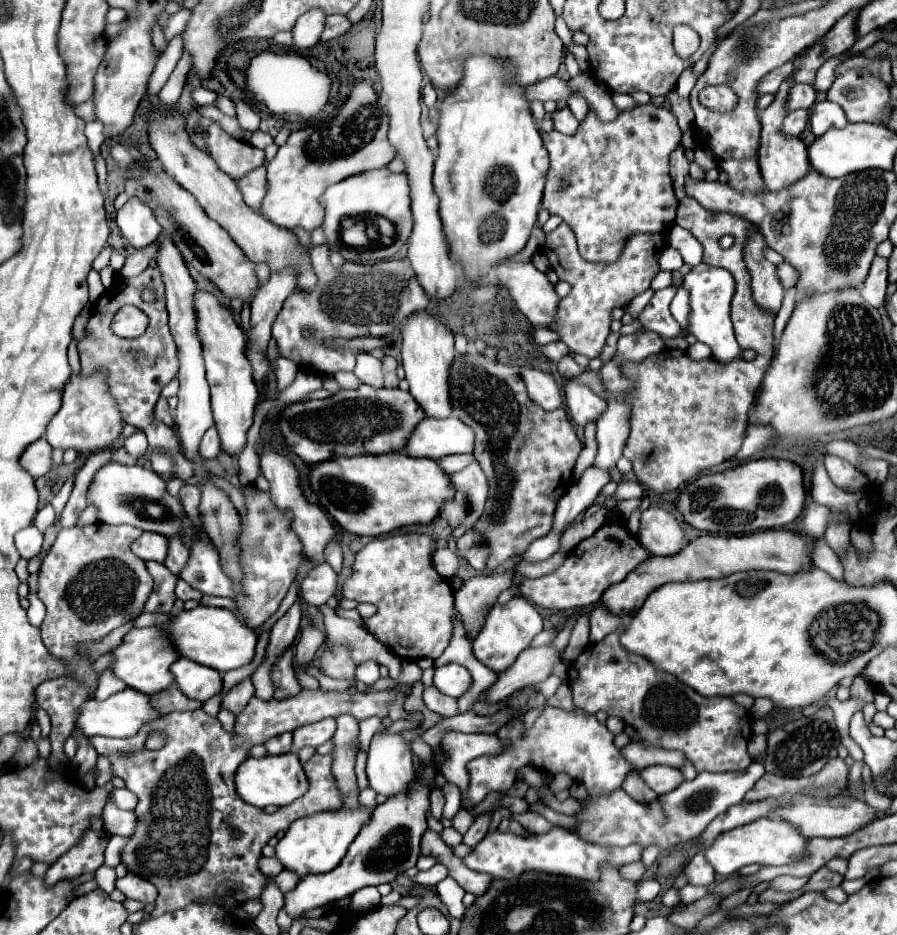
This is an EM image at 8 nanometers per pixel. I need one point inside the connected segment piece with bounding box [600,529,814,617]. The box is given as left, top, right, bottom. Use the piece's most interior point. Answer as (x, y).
(713, 556)

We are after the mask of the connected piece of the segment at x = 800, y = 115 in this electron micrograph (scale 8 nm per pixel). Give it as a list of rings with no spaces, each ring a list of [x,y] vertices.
[[[794,109],[788,113],[788,117],[784,119],[784,133],[786,135],[800,135],[806,127],[808,121],[808,111],[806,109]]]

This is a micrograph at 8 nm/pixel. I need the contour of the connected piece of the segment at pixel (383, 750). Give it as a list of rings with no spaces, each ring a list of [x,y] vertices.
[[[400,733],[374,735],[368,749],[366,775],[370,787],[386,797],[410,791],[408,787],[414,785],[412,751]]]

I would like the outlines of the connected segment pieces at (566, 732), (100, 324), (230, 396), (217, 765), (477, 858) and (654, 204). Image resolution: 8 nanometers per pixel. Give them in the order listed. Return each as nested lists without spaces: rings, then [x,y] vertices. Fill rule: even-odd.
[[[546,705],[530,729],[526,729],[522,719],[516,719],[516,727],[514,723],[508,723],[498,729],[496,735],[500,741],[508,741],[508,745],[504,745],[498,755],[482,755],[466,765],[468,789],[462,795],[462,801],[468,799],[472,809],[476,809],[490,791],[510,789],[516,779],[516,771],[526,765],[540,769],[546,775],[566,773],[574,781],[582,783],[590,797],[618,791],[624,779],[636,771],[634,765],[626,761],[622,751],[614,745],[614,735],[606,729],[606,725],[590,713],[582,713],[580,709],[564,711],[560,707]]]
[[[148,267],[148,271],[142,271],[136,277],[118,279],[110,289],[106,289],[102,293],[102,297],[92,305],[92,319],[88,321],[88,333],[78,343],[78,351],[80,351],[82,373],[92,373],[98,365],[102,365],[110,371],[112,395],[116,397],[116,401],[120,405],[120,411],[124,413],[124,421],[134,425],[134,427],[140,427],[146,433],[150,449],[152,447],[168,449],[176,457],[176,471],[174,473],[182,481],[188,481],[192,477],[192,465],[182,457],[174,431],[168,425],[164,425],[162,421],[156,421],[156,417],[152,413],[162,387],[172,377],[176,377],[176,373],[178,373],[176,345],[174,345],[174,339],[172,339],[170,329],[168,329],[168,313],[166,313],[166,301],[164,301],[164,281],[160,277],[160,271],[156,271],[156,267]],[[142,287],[154,287],[156,293],[158,293],[158,303],[144,303],[140,299]],[[124,305],[134,305],[134,307],[142,309],[148,315],[150,325],[148,325],[148,329],[142,337],[120,339],[110,331],[112,317]]]
[[[198,291],[194,295],[194,305],[198,313],[198,337],[204,349],[206,379],[212,393],[212,413],[214,423],[226,453],[240,453],[246,445],[246,431],[252,425],[254,407],[258,403],[258,389],[252,377],[252,367],[246,357],[246,335],[234,323],[230,309],[224,309],[212,293]]]
[[[302,689],[296,697],[282,701],[260,701],[252,697],[244,711],[236,715],[236,727],[232,731],[226,731],[216,717],[196,709],[182,713],[174,711],[148,721],[134,737],[90,737],[88,741],[96,753],[108,755],[114,775],[122,777],[126,787],[138,797],[138,825],[136,833],[122,849],[122,861],[128,871],[158,887],[156,909],[152,915],[158,917],[182,909],[194,897],[222,897],[230,899],[232,905],[240,905],[246,899],[258,899],[260,889],[264,887],[264,875],[258,869],[262,847],[278,831],[286,831],[298,817],[340,809],[344,805],[344,795],[336,787],[332,775],[332,755],[316,753],[304,763],[303,769],[310,781],[308,793],[274,813],[252,807],[238,797],[234,783],[236,769],[250,755],[254,745],[264,745],[282,731],[294,731],[296,727],[344,713],[358,721],[372,715],[384,717],[392,693],[398,691],[328,693],[322,689]],[[154,729],[166,733],[166,745],[158,751],[148,751],[144,741]],[[232,829],[240,831],[238,839],[232,835]]]
[[[552,827],[548,833],[528,833],[524,835],[514,835],[514,833],[500,833],[490,831],[476,847],[474,851],[464,857],[466,867],[488,873],[494,879],[514,879],[520,877],[522,873],[546,873],[546,875],[562,875],[562,877],[572,877],[572,879],[582,879],[582,881],[600,881],[600,865],[608,863],[616,869],[640,861],[642,857],[642,847],[638,843],[632,843],[628,847],[610,847],[610,845],[598,845],[584,841],[578,833],[564,829],[564,827]]]
[[[652,103],[638,105],[630,111],[620,111],[618,117],[608,123],[588,111],[576,135],[567,136],[555,130],[545,133],[540,129],[540,137],[550,153],[550,169],[540,207],[550,215],[560,215],[562,221],[570,225],[578,239],[580,255],[586,261],[612,263],[620,255],[628,235],[658,233],[672,227],[678,201],[668,175],[668,157],[680,145],[682,131],[676,125],[676,117],[672,117],[668,109]]]

